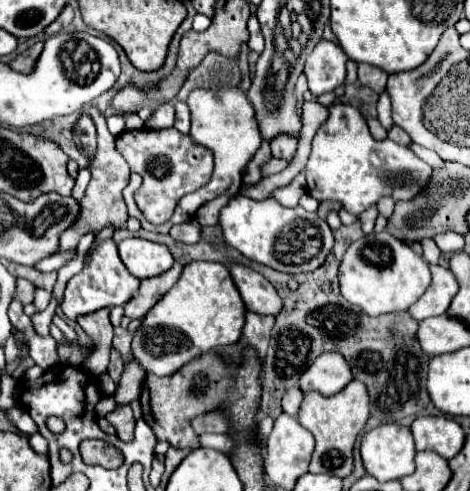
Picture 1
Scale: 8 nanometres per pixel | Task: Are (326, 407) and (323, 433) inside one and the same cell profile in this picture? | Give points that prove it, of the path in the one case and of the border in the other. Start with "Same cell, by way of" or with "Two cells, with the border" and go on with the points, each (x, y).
Same cell, by way of (332, 425)

